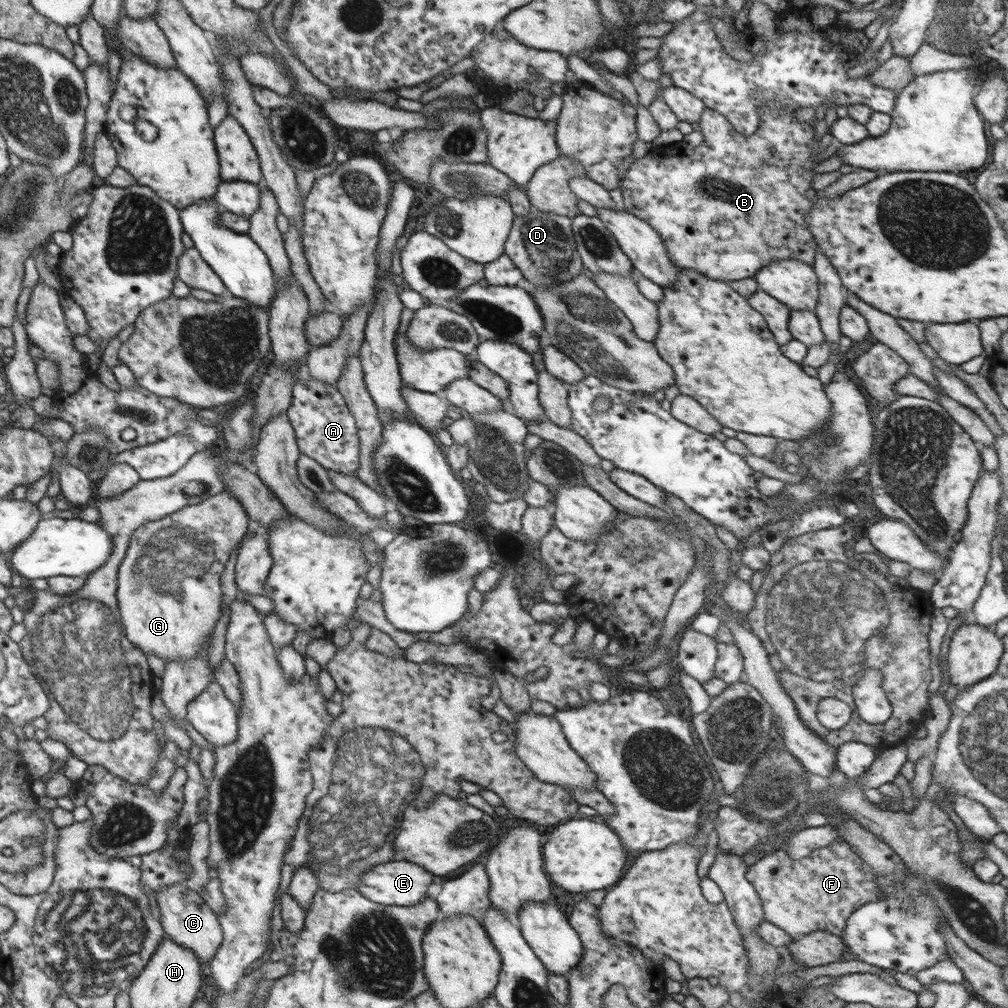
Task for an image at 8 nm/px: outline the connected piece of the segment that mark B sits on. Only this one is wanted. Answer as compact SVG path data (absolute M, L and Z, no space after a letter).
M780 102L763 103L762 111L760 111L760 118L762 118L763 122L760 123L758 130L754 132L754 136L738 136L738 133L734 132L734 128L728 130L728 126L730 126L728 122L726 122L726 128L720 128L720 136L716 136L717 112L708 112L708 108L706 108L706 118L702 114L699 120L701 132L704 135L703 143L695 148L691 147L686 141L684 141L684 148L674 144L670 148L670 159L668 158L668 146L660 145L660 148L652 150L650 154L635 160L626 171L625 178L620 187L624 201L622 209L645 220L649 226L652 226L653 230L658 232L658 235L662 237L664 244L666 244L668 257L679 267L696 270L696 272L700 272L700 274L704 274L708 278L729 282L744 278L753 278L760 268L772 264L774 260L794 258L810 265L814 264L817 244L808 228L809 225L806 223L806 216L810 214L810 210L812 210L815 202L815 191L812 189L812 182L814 182L814 176L817 174L814 172L814 168L819 165L818 144L820 144L820 141L816 140L816 130L808 121L800 122L800 120L796 119L796 110L792 109L792 107L786 105L782 107Z

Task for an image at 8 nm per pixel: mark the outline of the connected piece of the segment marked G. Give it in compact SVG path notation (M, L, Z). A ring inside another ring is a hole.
M223 491L133 531L117 573L117 611L124 620L128 640L144 654L154 654L164 661L194 658L216 626L220 626L224 610L228 610L228 602L224 602L224 574L228 574L228 562L236 558L240 542L248 538L248 530L252 530L252 516L238 498Z

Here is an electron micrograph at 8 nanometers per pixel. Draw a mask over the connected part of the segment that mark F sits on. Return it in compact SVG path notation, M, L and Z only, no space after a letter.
M842 837L798 859L790 858L788 850L779 844L750 866L745 877L760 896L763 920L778 926L792 938L819 930L841 936L854 911L882 897L877 877L872 872L863 872L862 863L860 855Z

